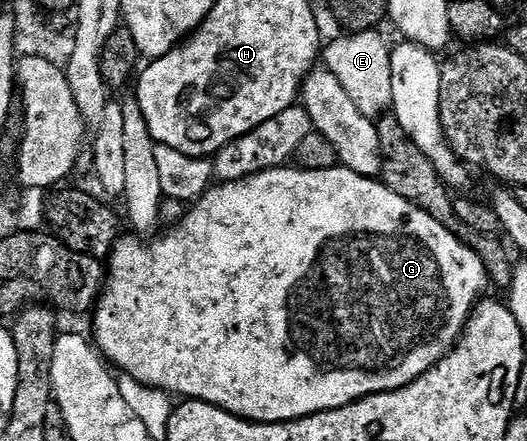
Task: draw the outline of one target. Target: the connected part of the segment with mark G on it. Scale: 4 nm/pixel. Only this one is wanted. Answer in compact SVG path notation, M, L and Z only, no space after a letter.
M278 167L272 169L261 170L259 173L249 174L248 177L239 178L236 181L224 181L215 183L198 200L190 206L191 209L164 237L152 236L151 242L146 245L146 240L140 239L138 236L127 235L120 236L109 252L109 259L105 265L105 280L103 289L100 293L97 304L94 306L95 313L95 337L94 344L97 346L98 352L116 370L122 371L124 374L131 376L133 379L142 384L150 385L155 389L161 389L168 395L180 393L180 398L190 399L193 401L204 401L210 405L216 405L218 409L223 409L227 413L231 413L235 417L241 417L245 421L258 421L260 425L272 425L278 421L300 421L303 417L312 417L315 413L324 413L330 409L340 409L349 403L359 401L363 397L368 397L374 393L388 393L394 389L409 384L420 377L424 371L431 369L446 354L452 344L452 338L443 337L443 333L458 334L466 324L468 317L471 315L472 309L475 307L476 301L480 300L483 288L488 288L489 278L487 270L483 266L483 260L475 254L474 248L470 244L463 245L463 241L459 237L454 237L446 228L444 222L433 219L433 215L429 215L425 211L421 211L421 207L417 207L413 203L409 203L405 199L401 199L401 195L397 195L393 191L389 191L389 187L384 185L382 180L373 177L362 177L357 175L357 171L336 167L333 169L305 169L302 167Z

